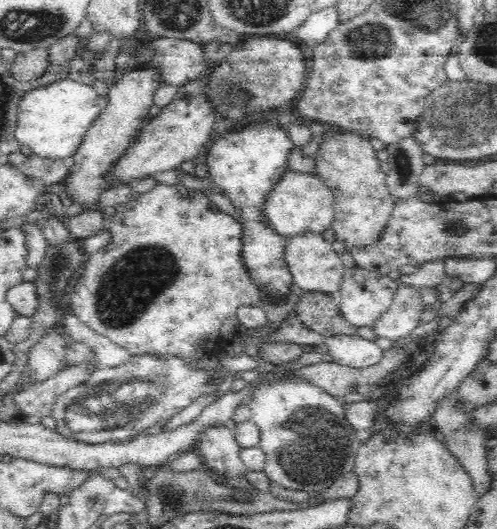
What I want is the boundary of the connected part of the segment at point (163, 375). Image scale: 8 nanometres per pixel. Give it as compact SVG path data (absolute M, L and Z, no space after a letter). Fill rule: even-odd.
M138 356L121 368L103 368L96 370L86 383L81 386L69 388L65 394L59 395L49 412L55 421L52 432L59 434L68 440L77 441L83 445L100 445L106 442L123 443L131 441L137 436L161 434L160 425L162 419L171 419L177 412L189 406L200 395L205 395L207 389L203 389L203 382L211 376L211 372L195 371L193 364L184 364L181 360L171 358L150 358L150 356Z

